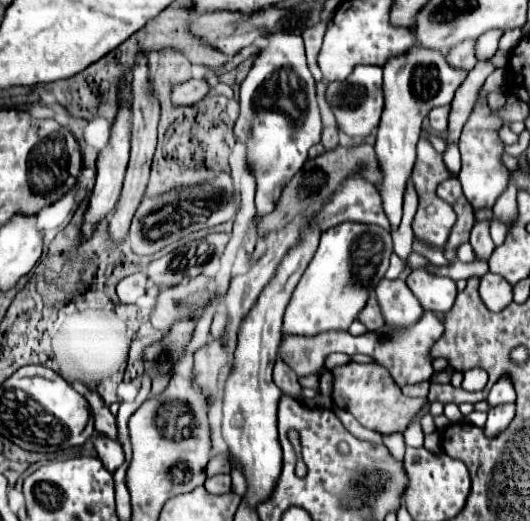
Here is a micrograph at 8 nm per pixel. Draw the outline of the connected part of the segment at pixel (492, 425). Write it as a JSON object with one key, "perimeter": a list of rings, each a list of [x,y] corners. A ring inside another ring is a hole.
{"perimeter":[[[514,403],[506,405],[496,405],[488,411],[488,421],[486,421],[486,435],[496,435],[502,429],[508,427],[508,423],[514,419]]]}

